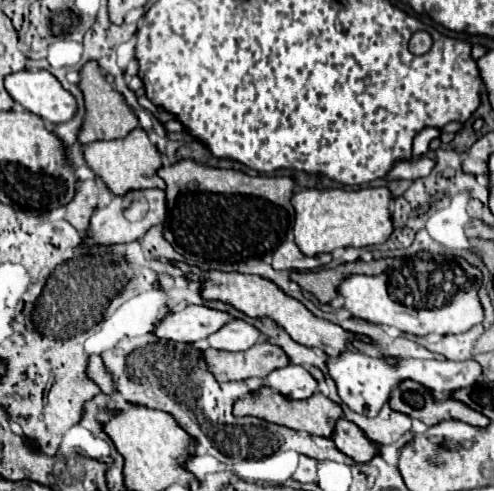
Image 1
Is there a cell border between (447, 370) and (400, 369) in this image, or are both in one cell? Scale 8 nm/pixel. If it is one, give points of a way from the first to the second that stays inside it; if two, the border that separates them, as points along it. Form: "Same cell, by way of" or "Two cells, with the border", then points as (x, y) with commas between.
Same cell, by way of (442, 368), (429, 372)

